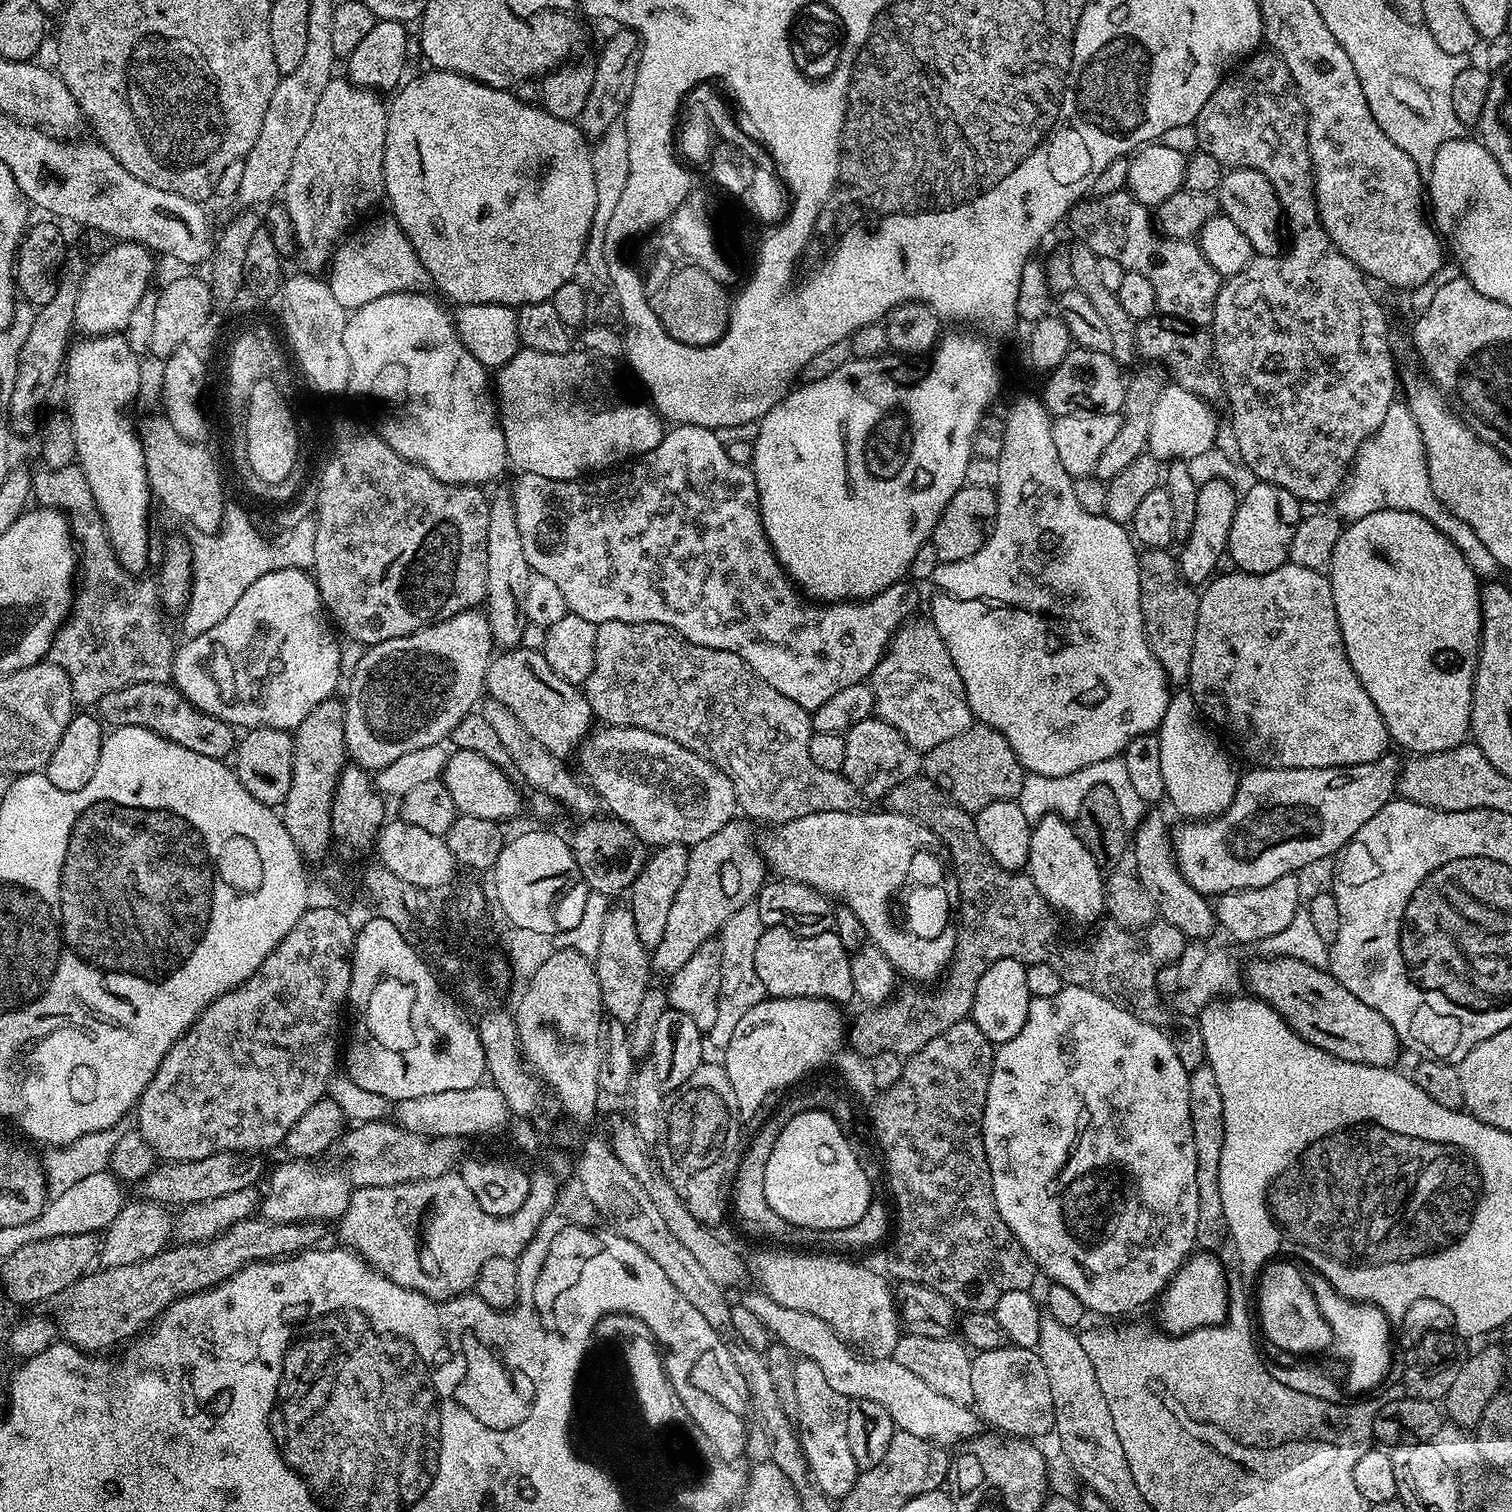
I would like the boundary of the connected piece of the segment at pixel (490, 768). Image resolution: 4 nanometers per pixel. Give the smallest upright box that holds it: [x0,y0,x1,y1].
[442,748,520,822]

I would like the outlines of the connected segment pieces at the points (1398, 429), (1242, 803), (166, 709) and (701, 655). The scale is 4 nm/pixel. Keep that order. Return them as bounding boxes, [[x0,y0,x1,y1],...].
[[1335,403,1498,578],[1171,754,1401,898],[98,682,238,760],[582,622,866,826]]

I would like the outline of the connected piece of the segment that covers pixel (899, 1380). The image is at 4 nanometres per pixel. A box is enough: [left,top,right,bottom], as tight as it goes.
[738,1291,982,1448]

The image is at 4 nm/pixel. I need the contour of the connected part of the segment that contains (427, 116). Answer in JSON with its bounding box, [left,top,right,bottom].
[384,71,596,309]

